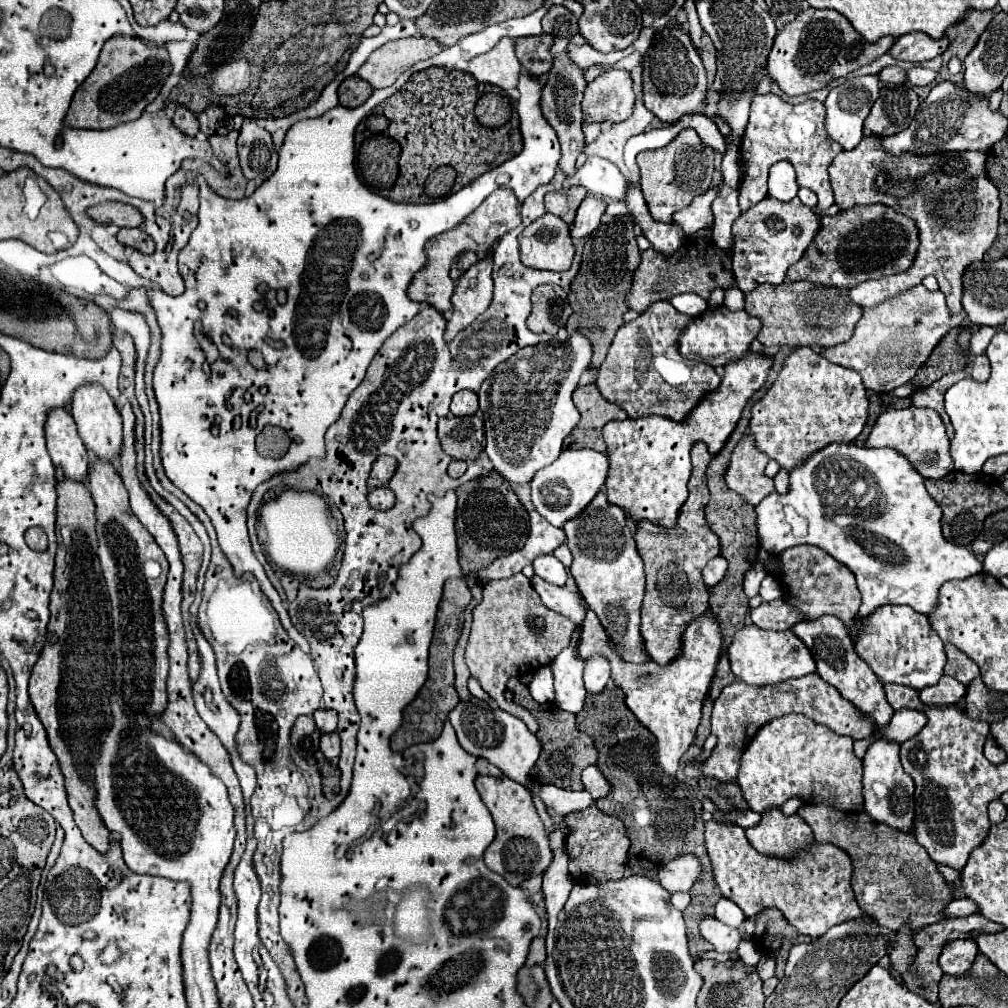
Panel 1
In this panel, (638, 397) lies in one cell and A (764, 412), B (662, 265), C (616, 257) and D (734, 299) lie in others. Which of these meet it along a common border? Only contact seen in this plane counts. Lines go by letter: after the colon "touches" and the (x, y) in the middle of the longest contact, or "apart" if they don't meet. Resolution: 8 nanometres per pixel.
A: apart
B: touches (654, 302)
C: touches (610, 345)
D: apart

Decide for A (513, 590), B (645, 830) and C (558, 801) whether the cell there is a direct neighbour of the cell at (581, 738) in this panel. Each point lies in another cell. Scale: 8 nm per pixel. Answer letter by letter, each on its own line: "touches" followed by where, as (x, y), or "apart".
A: touches (528, 712)
B: touches (589, 735)
C: touches (557, 786)

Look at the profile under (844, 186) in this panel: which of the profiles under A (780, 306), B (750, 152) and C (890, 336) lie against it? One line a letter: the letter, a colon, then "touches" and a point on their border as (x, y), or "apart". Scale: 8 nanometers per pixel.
A: touches (851, 300)
B: touches (829, 176)
C: touches (891, 296)

